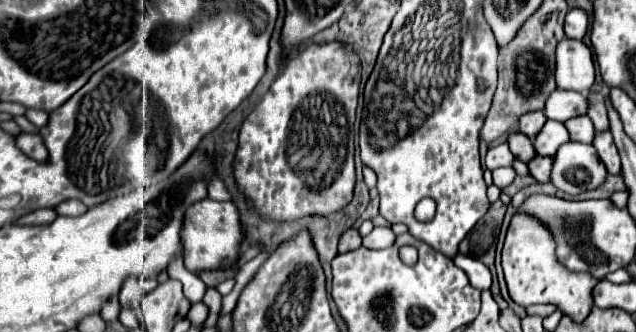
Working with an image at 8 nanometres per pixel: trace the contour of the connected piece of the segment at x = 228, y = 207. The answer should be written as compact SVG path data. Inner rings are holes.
M211 198L199 200L187 208L181 242L183 242L183 262L189 272L229 268L239 258L239 244L243 238L239 212L233 202L215 202Z

